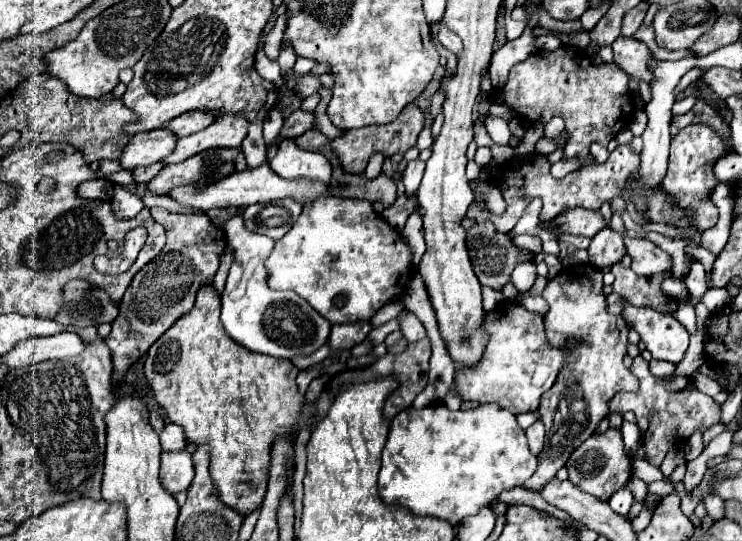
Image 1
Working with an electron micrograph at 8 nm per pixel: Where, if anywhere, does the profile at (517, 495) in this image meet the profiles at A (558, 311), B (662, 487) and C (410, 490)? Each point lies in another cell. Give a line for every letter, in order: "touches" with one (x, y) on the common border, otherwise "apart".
A: touches (530, 489)
B: apart
C: touches (509, 489)

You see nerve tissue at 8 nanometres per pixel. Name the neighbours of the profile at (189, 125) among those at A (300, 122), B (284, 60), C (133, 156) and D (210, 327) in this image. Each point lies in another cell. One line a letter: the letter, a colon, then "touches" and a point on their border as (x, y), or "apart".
A: apart
B: apart
C: touches (173, 132)
D: apart

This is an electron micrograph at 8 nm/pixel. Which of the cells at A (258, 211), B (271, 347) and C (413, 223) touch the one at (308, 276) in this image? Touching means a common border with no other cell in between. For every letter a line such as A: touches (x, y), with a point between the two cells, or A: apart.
A: touches (292, 226)
B: touches (292, 290)
C: touches (411, 248)

